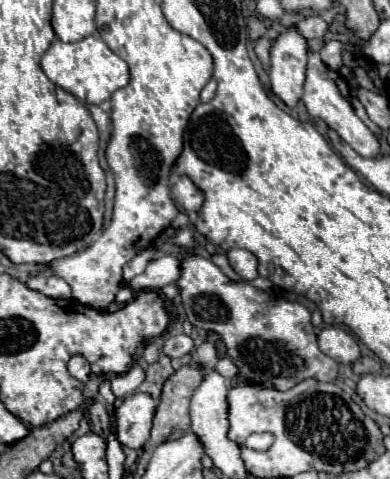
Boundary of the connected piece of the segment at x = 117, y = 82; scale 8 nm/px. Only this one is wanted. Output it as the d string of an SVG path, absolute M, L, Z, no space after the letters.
M96 33L76 43L64 43L56 37L50 49L42 57L42 71L54 85L62 87L64 91L72 93L74 97L90 105L100 105L102 101L110 99L112 93L128 85L130 79L126 61L122 61L112 49L108 49L108 45Z

